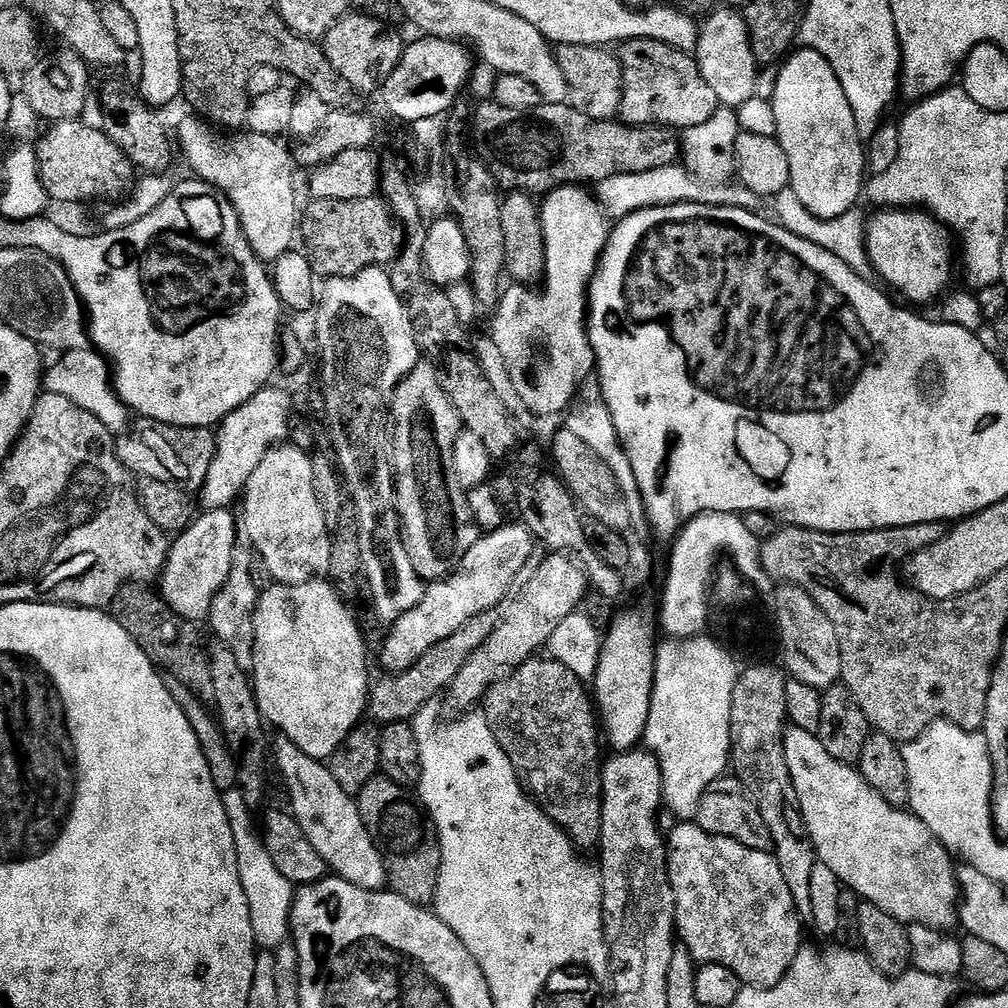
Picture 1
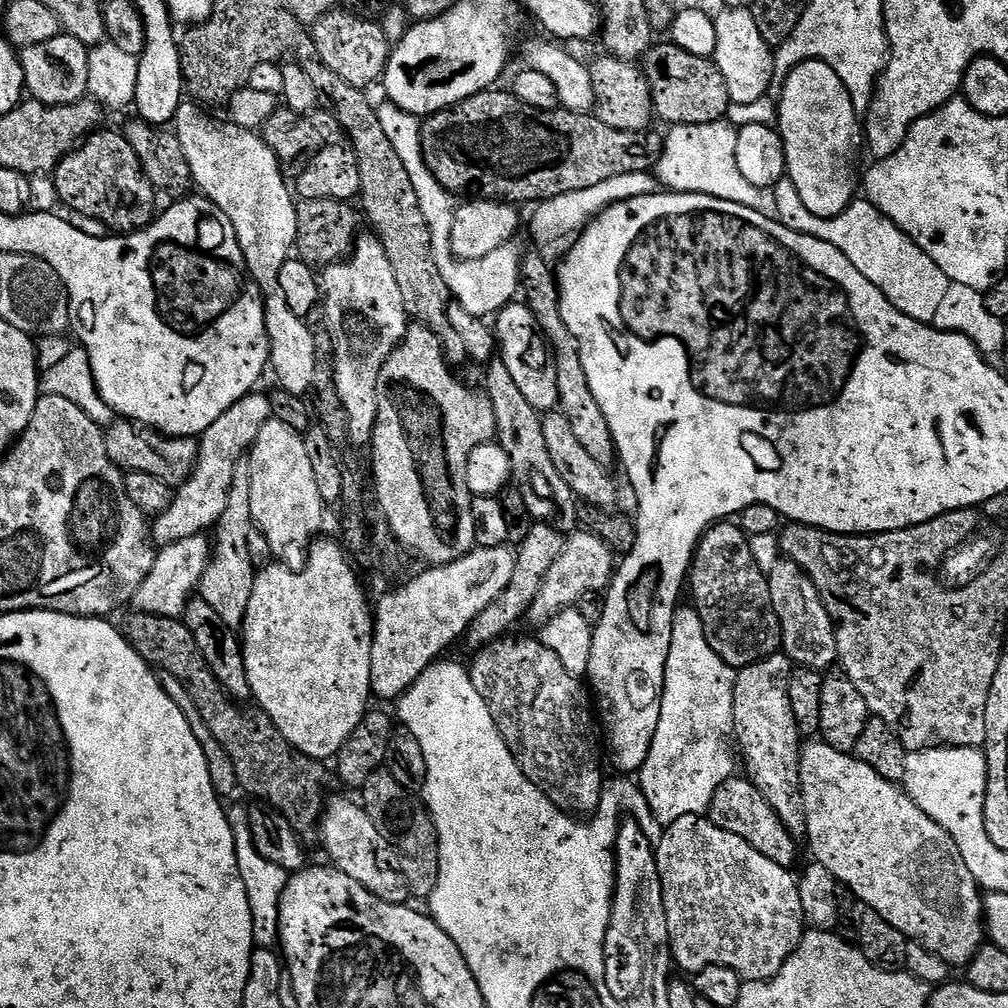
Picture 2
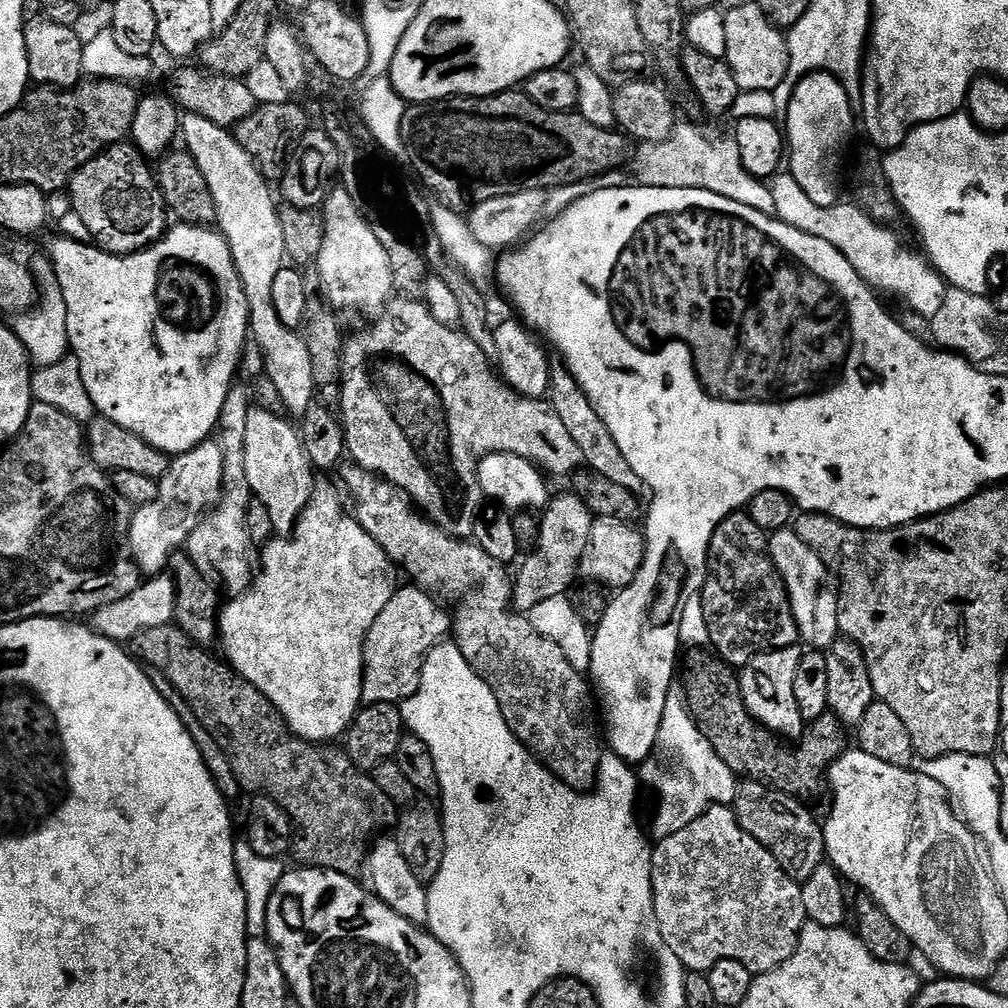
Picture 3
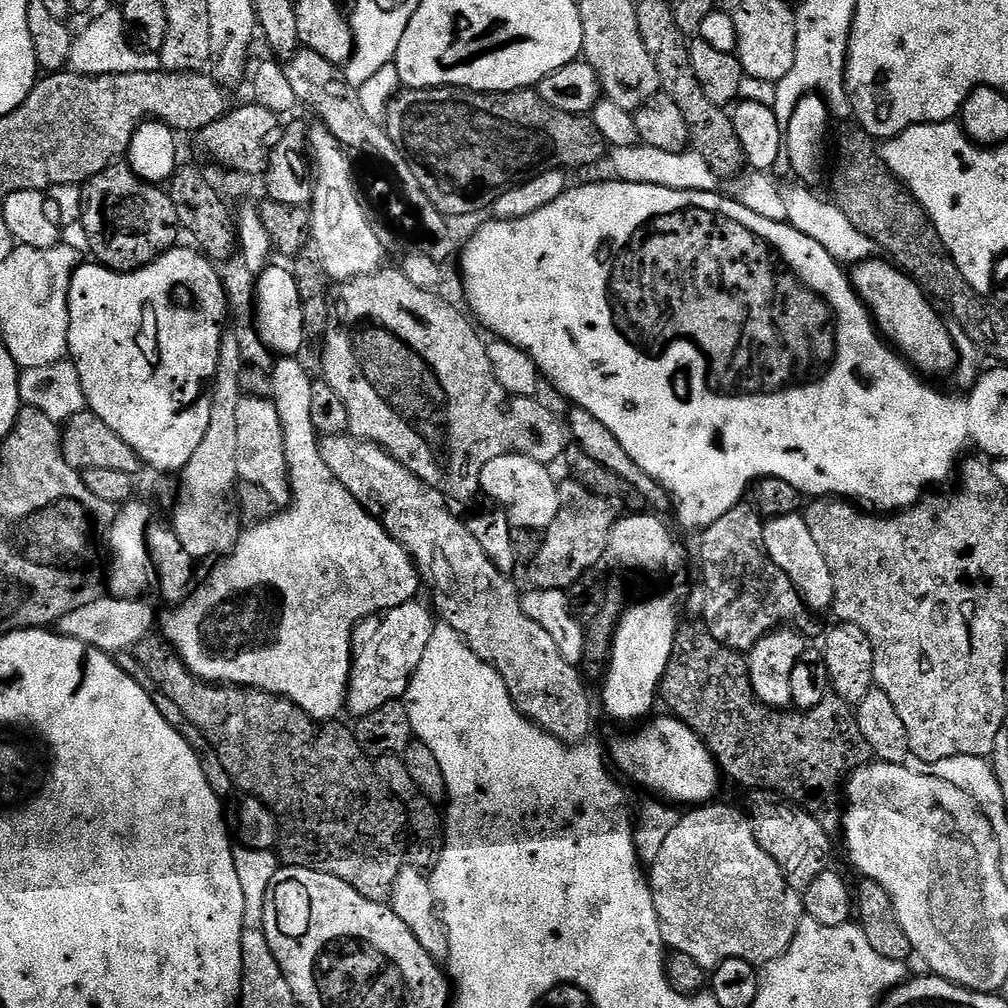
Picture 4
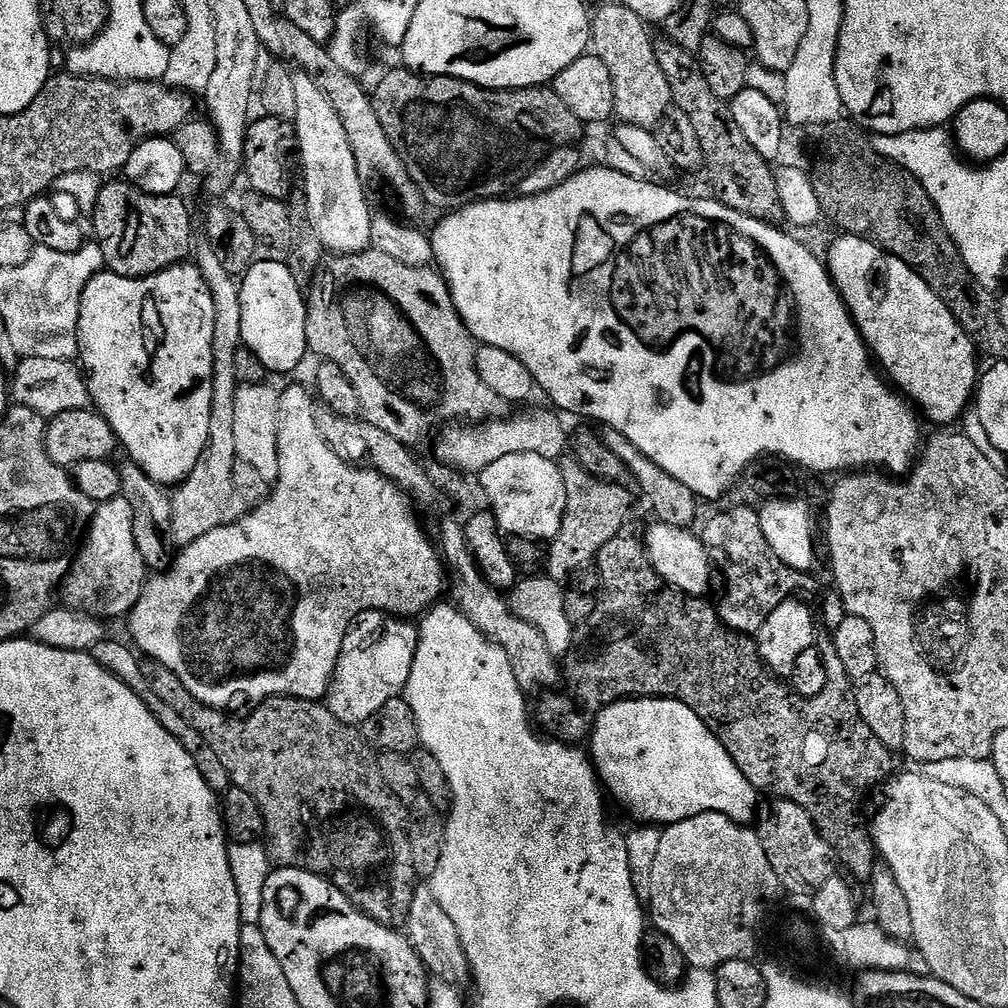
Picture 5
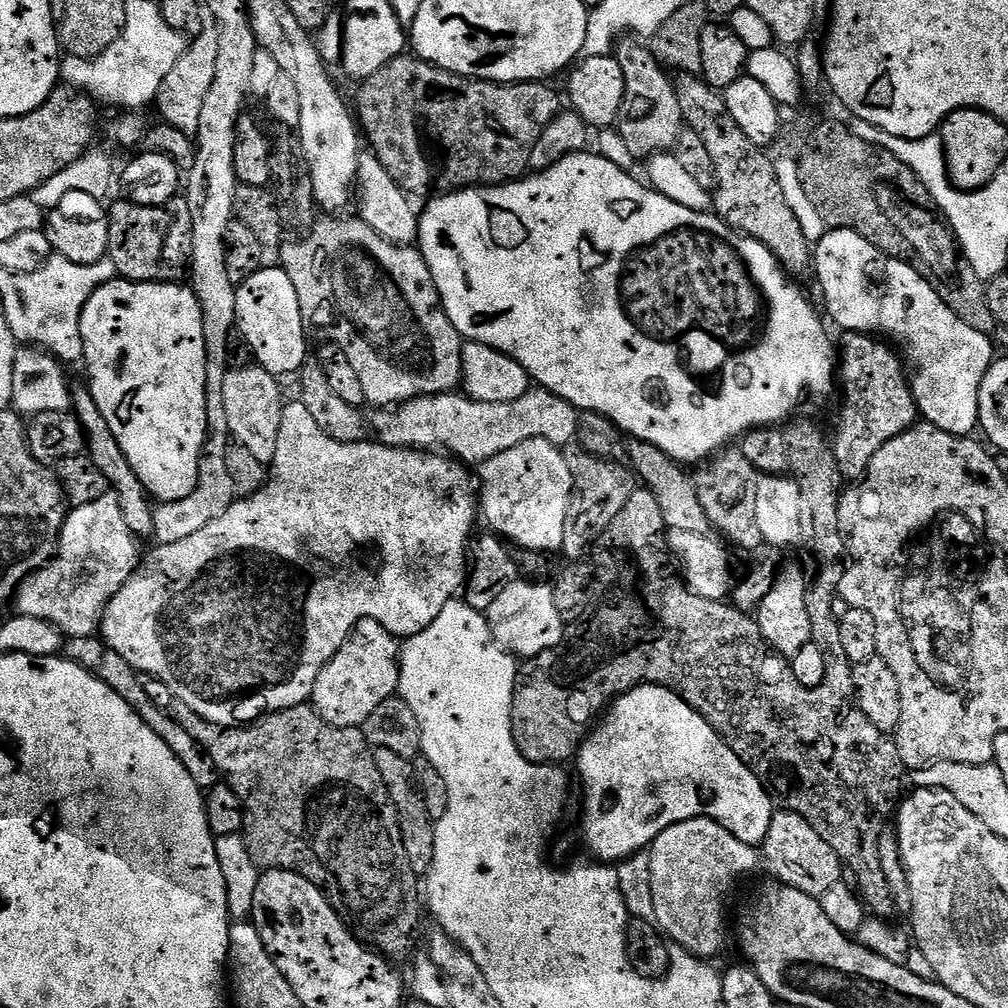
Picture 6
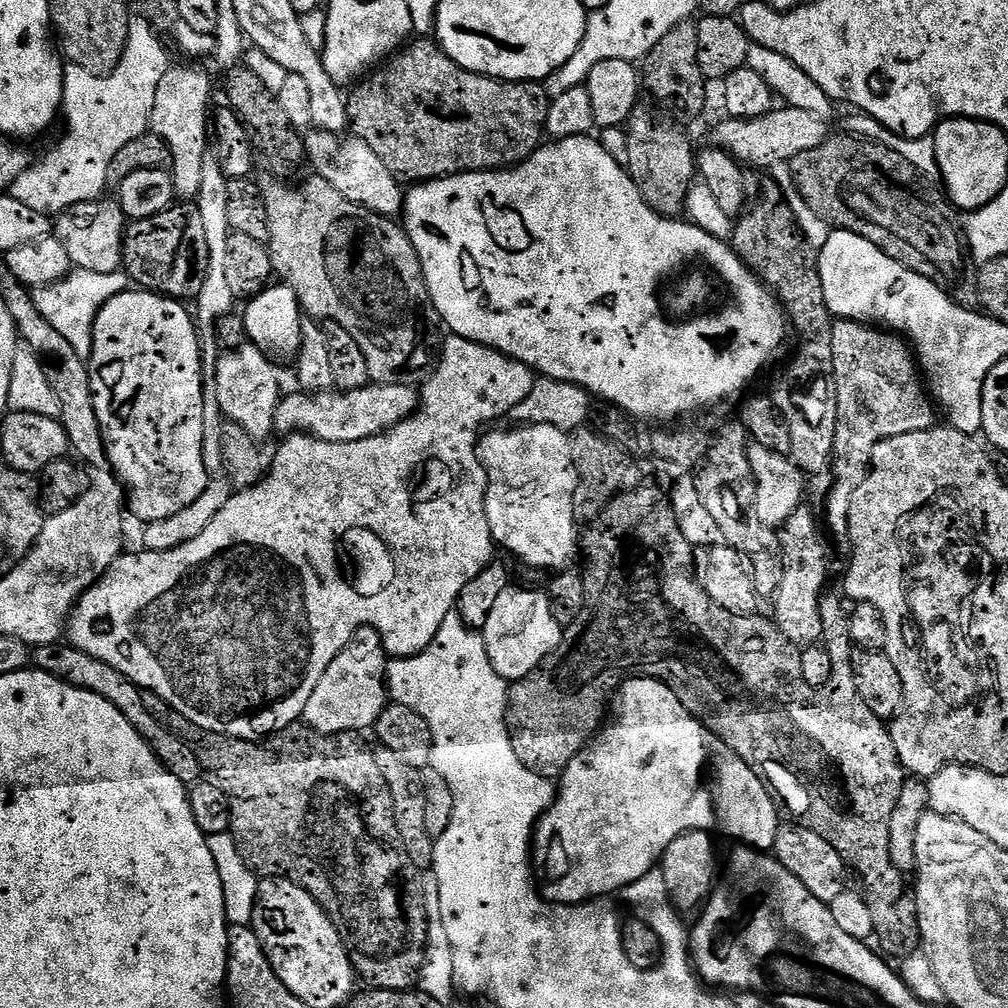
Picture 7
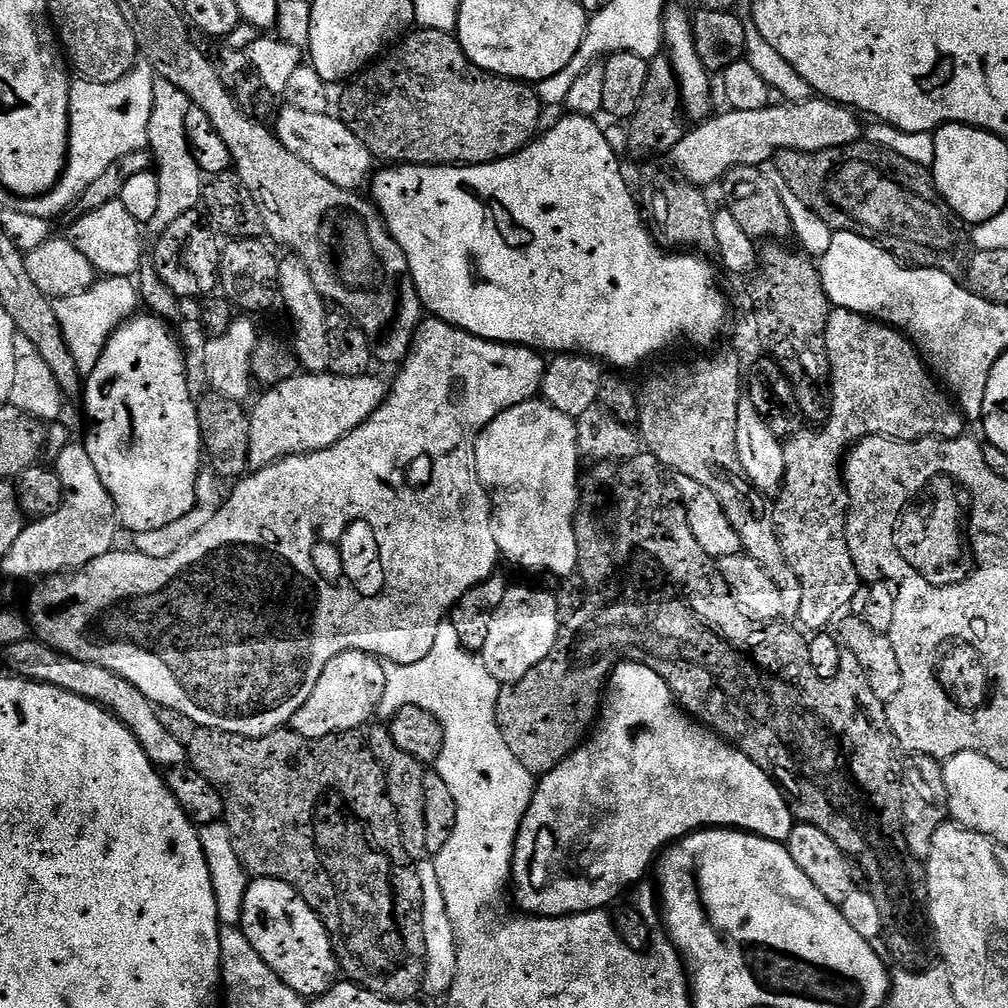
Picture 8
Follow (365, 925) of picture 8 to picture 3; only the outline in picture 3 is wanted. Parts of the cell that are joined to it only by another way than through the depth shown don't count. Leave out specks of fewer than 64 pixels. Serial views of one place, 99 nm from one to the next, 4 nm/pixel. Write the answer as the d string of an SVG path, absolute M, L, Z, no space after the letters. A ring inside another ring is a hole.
M175 623L150 626L150 630L142 630L142 634L131 640L130 652L148 668L162 670L162 674L166 674L166 682L170 682L174 690L182 694L190 710L194 710L198 722L202 722L202 726L210 730L214 742L218 742L222 754L226 754L241 789L253 796L270 798L290 818L290 856L291 859L296 859L297 865L305 868L328 868L331 872L340 872L343 876L350 877L355 877L359 868L361 871L366 860L368 835L376 828L378 789L371 775L355 768L343 747L333 746L331 743L311 744L309 740L295 736L288 728L288 723L280 717L280 711L266 698L266 694L262 694L262 690L243 680L227 663L219 659L216 661L211 651L198 647Z

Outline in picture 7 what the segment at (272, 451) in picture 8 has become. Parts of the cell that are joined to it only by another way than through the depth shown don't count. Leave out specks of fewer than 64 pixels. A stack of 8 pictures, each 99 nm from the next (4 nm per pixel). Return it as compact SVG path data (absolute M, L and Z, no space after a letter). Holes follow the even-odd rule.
M373 384L365 388L342 392L306 392L296 390L293 396L285 395L274 414L277 433L316 436L319 440L345 444L358 442L390 430L416 411L420 402L419 391L410 384Z

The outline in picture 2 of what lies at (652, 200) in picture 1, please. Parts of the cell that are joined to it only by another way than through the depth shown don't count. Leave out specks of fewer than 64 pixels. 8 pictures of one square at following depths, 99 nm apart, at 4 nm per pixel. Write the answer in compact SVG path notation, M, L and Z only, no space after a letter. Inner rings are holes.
M727 119L715 120L709 124L677 124L669 127L667 131L664 136L662 158L656 163L654 175L652 172L618 174L618 178L606 178L606 182L590 186L590 190L571 192L553 200L545 200L537 207L540 209L532 220L533 234L540 240L556 240L563 232L569 238L575 237L588 227L594 213L603 212L608 205L635 196L652 195L658 188L655 176L664 183L661 185L665 189L673 192L706 194L759 212L764 212L767 204L769 207L769 193L765 189L753 186L751 182L746 182L746 178L742 178L742 170L738 170L737 129L733 128Z

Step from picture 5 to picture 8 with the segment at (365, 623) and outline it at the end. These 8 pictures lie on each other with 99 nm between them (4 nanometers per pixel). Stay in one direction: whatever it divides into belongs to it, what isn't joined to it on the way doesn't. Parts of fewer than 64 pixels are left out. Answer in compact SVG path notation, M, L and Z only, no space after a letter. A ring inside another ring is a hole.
M339 652L330 658L326 670L322 670L322 678L318 678L310 698L302 702L302 710L294 714L291 731L302 734L302 738L317 740L333 736L335 732L363 729L369 723L367 720L379 713L385 690L386 674L383 663L377 657L369 652Z

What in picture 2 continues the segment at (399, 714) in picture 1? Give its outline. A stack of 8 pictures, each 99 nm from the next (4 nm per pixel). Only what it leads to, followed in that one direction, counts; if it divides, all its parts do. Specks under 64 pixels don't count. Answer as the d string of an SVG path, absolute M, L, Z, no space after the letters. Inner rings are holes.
M536 522L531 526L533 528L525 534L524 541L516 548L514 575L510 577L510 586L506 586L506 590L502 590L498 599L486 606L486 610L482 610L482 614L478 614L478 618L474 618L468 628L466 641L468 640L472 650L479 650L495 640L507 637L508 628L514 627L519 620L523 621L527 617L530 606L546 578L546 572L550 570L550 566L554 566L554 562L558 562L558 554L562 554L565 537L561 533L549 524Z

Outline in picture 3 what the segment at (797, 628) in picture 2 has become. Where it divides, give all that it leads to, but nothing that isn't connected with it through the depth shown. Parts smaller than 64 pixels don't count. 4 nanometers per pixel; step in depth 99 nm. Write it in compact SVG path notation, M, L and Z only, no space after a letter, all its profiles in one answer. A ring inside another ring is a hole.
M784 528L781 532L773 532L768 538L768 553L772 555L772 561L776 567L776 574L780 577L780 583L788 597L788 604L794 614L794 622L800 631L800 638L803 643L812 650L827 650L833 642L841 635L838 626L838 606L836 605L836 592L830 583L830 573L820 561L820 556L814 549L806 546L802 538L798 538L796 532L791 528Z

